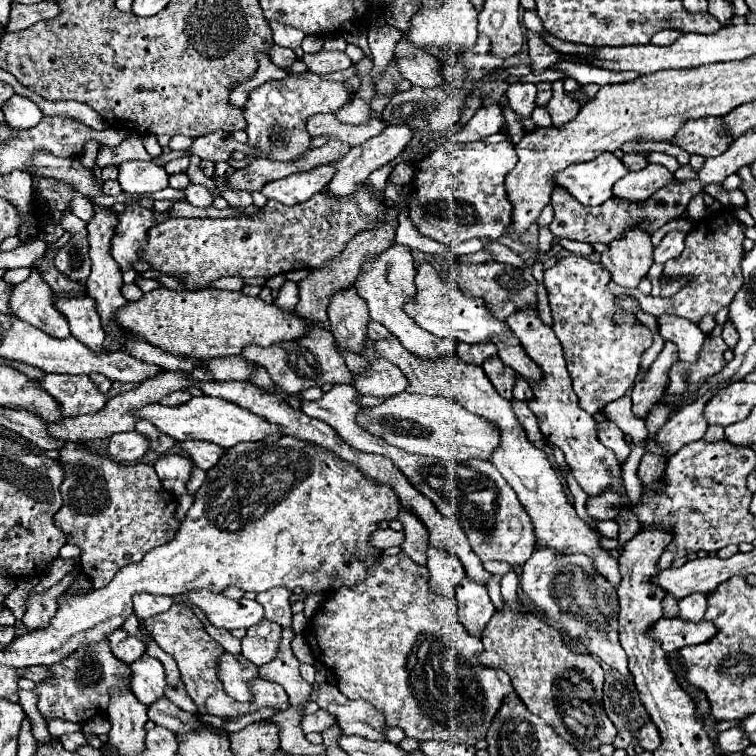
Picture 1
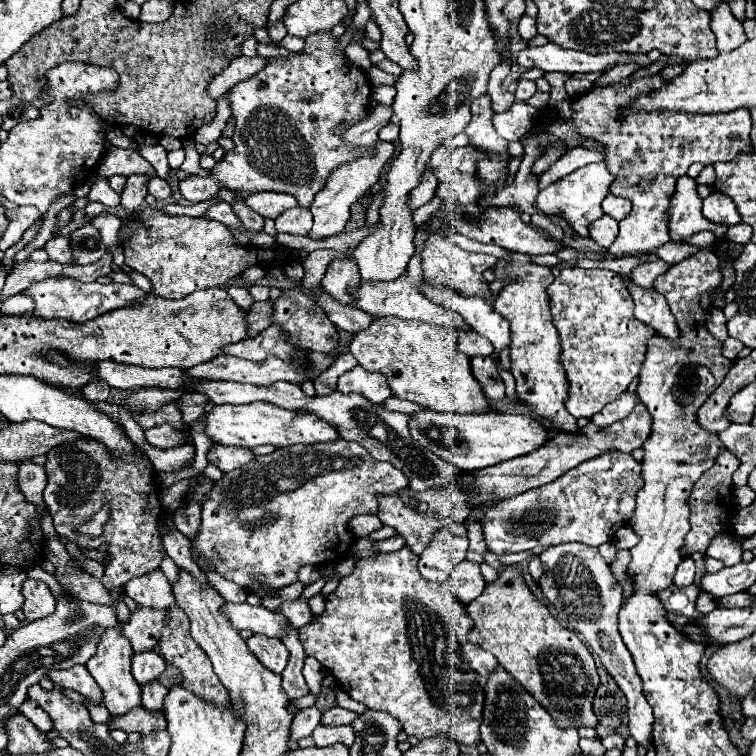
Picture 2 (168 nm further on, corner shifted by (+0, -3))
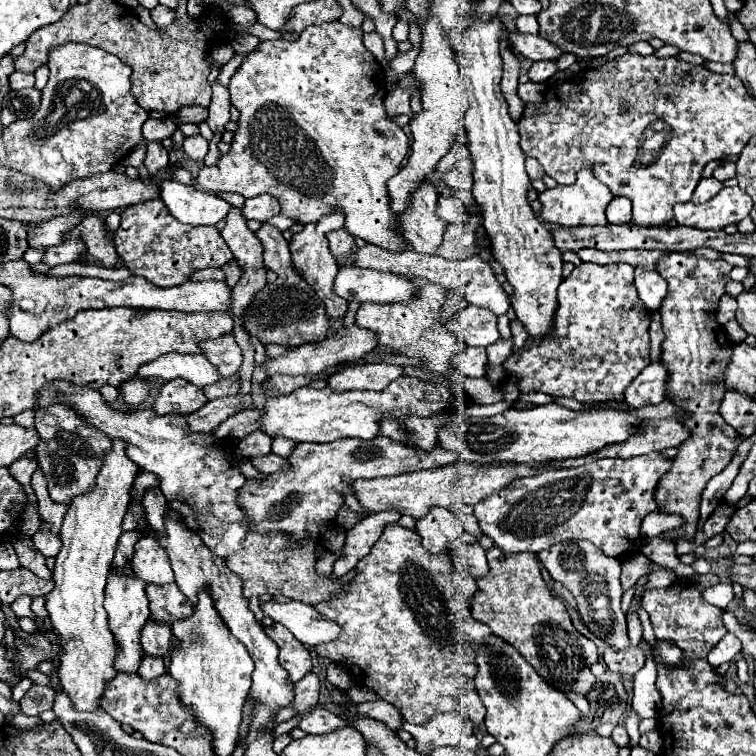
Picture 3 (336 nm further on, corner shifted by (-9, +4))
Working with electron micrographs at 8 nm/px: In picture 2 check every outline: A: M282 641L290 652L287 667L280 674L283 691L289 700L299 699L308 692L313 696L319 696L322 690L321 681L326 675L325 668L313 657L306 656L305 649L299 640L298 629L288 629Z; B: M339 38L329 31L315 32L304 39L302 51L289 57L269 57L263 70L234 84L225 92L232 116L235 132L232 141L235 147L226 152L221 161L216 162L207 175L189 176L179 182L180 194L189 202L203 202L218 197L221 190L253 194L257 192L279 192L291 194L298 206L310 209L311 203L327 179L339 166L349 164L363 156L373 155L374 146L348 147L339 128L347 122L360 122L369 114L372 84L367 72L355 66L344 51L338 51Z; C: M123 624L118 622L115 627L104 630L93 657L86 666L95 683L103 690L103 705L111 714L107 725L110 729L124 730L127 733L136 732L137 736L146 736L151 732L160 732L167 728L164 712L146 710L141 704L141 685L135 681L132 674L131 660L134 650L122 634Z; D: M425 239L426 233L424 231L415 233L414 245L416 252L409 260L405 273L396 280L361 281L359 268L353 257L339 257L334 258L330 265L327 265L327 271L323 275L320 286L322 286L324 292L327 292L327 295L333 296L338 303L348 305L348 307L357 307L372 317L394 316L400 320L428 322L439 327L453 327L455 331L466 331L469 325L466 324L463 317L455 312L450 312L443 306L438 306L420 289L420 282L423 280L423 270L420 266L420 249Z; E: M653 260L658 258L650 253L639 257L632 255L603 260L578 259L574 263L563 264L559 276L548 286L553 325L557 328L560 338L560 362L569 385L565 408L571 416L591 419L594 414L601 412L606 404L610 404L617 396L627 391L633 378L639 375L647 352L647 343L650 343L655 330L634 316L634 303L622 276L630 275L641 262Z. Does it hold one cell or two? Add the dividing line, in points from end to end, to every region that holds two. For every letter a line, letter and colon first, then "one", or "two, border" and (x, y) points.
A: two, border (306, 656), (301, 672), (310, 691)
B: one
C: two, border (141, 706), (133, 707), (125, 714), (111, 715)
D: two, border (362, 281), (347, 292), (354, 306)
E: two, border (572, 264), (583, 269), (608, 269), (616, 271), (621, 276)

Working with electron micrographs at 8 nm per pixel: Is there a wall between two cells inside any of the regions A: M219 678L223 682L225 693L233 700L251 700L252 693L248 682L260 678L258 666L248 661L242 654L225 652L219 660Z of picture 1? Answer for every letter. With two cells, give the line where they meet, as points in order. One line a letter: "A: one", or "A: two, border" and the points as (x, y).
A: one

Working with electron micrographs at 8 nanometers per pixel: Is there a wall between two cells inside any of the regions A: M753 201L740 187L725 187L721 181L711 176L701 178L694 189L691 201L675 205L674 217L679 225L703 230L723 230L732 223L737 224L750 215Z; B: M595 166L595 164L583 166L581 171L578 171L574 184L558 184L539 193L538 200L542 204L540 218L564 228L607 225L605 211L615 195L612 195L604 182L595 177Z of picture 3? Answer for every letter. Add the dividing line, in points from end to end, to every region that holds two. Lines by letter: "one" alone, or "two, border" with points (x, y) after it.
A: two, border (724, 187), (705, 202), (690, 202)
B: one

